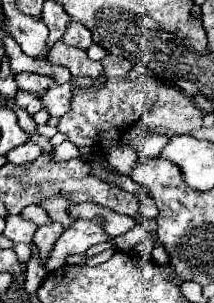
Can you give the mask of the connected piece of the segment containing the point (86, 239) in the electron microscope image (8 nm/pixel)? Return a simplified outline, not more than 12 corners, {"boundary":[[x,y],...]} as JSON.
{"boundary":[[79,219],[61,233],[45,261],[47,271],[65,265],[111,237],[95,221]]}

